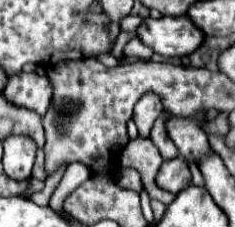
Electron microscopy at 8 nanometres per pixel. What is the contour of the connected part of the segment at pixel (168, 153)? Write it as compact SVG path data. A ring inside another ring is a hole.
M163 111L163 115L159 115L159 119L155 121L149 137L151 137L151 141L155 143L155 147L159 149L159 153L161 153L163 159L175 159L175 157L179 155L179 151L175 149L173 141L169 139L169 135L167 135L167 131L165 131L165 119L167 119L167 117L169 117L167 111Z

